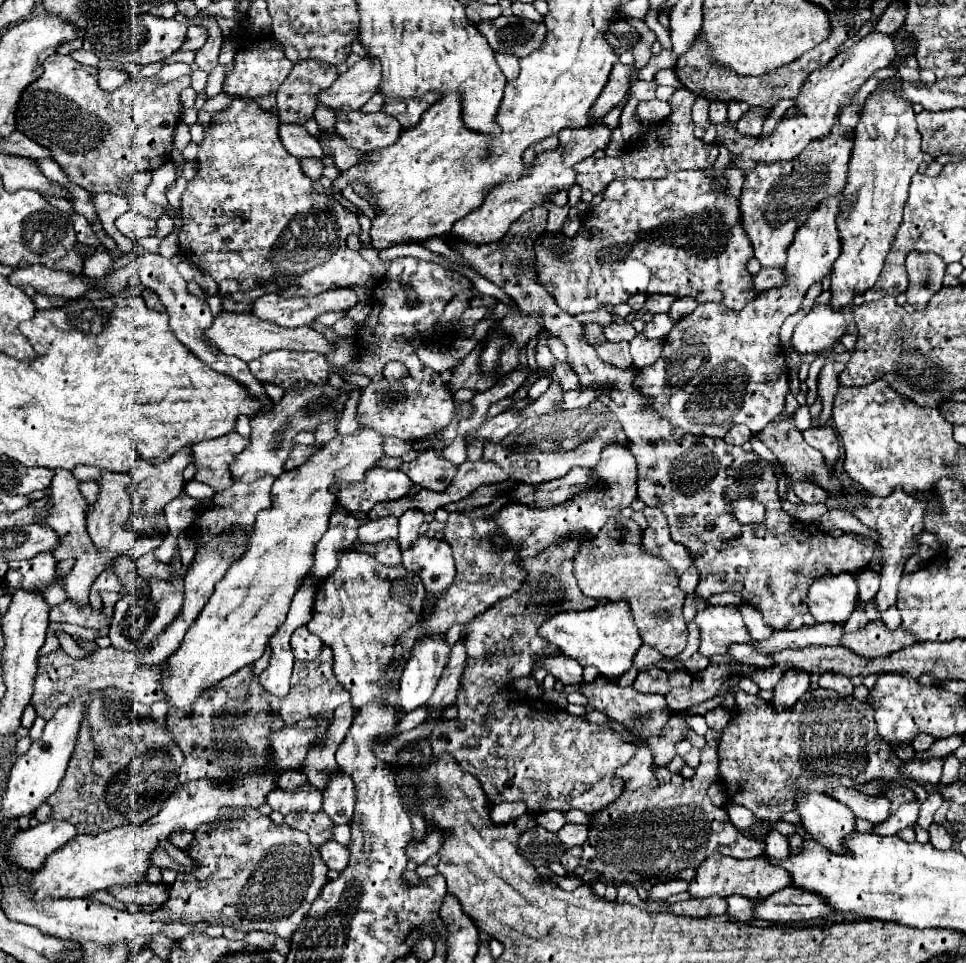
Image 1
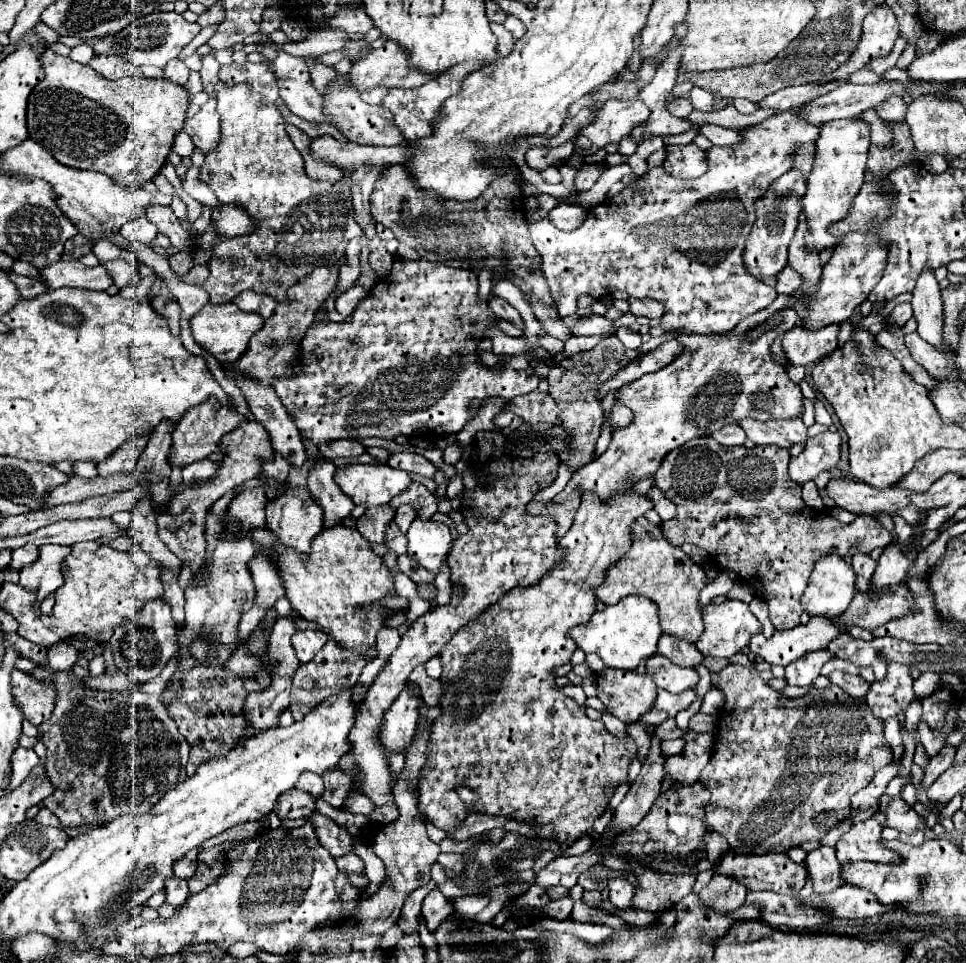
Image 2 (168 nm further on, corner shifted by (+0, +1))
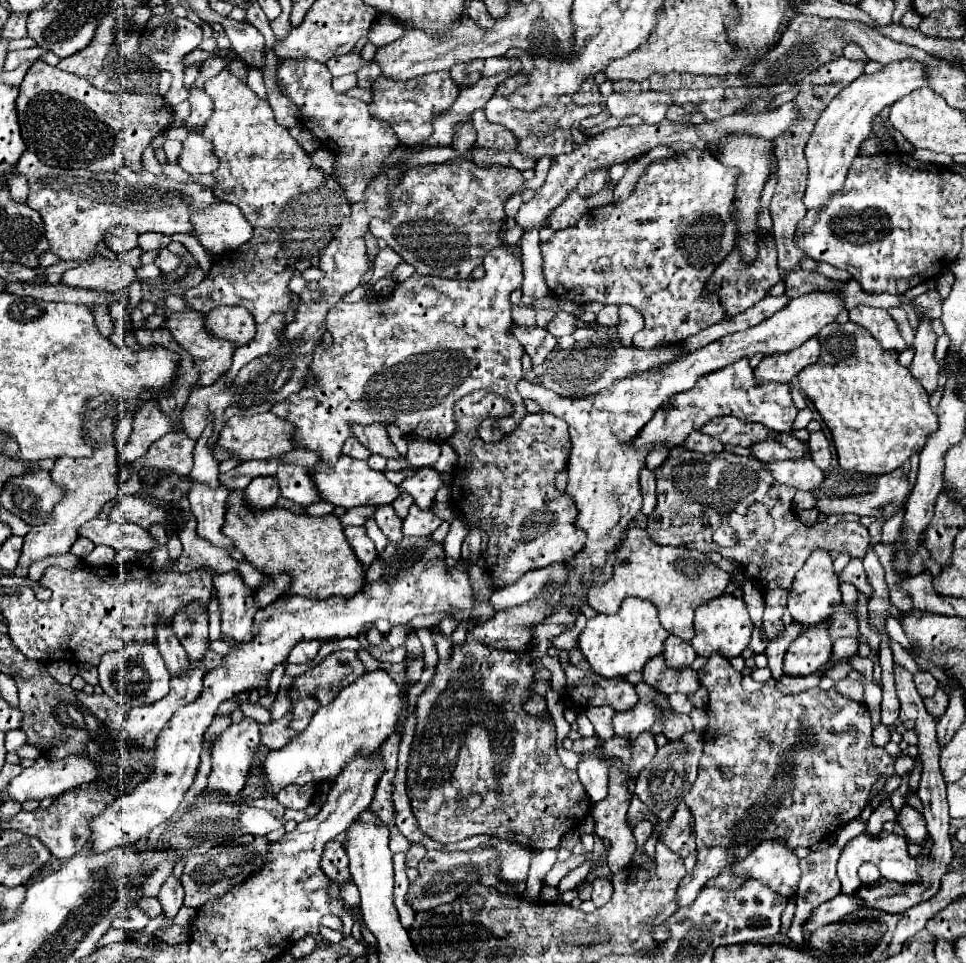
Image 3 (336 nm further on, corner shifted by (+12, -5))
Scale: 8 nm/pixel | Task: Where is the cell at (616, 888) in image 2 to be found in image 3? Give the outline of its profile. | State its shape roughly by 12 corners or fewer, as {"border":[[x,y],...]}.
{"border":[[607,875],[593,881],[591,901],[595,907],[611,899],[613,885]]}

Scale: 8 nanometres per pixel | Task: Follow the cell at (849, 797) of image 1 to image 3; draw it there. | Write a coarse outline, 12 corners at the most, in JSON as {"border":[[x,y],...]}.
{"border":[[903,807],[899,825],[909,843],[927,841],[923,813]]}

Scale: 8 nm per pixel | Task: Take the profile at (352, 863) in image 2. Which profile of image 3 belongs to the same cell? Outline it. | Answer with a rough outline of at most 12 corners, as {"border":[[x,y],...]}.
{"border":[[355,885],[341,889],[341,897],[349,907],[359,905]]}

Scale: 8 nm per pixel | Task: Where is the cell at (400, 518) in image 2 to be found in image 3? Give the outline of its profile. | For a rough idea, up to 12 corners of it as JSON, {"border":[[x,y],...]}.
{"border":[[405,491],[393,501],[399,517],[407,517],[413,497]]}

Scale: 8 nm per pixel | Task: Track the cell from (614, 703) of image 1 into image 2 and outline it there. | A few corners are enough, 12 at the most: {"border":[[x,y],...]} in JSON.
{"border":[[605,667],[597,697],[627,725],[655,705],[649,675]]}

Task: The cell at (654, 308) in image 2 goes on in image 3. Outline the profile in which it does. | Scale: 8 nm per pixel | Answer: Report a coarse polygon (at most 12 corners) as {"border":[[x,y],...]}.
{"border":[[605,305],[595,319],[603,327],[619,323],[615,305]]}

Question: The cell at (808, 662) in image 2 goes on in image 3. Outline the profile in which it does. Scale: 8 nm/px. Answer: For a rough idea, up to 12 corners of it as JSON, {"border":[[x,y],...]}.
{"border":[[829,623],[805,627],[785,655],[787,675],[811,675],[833,655]]}

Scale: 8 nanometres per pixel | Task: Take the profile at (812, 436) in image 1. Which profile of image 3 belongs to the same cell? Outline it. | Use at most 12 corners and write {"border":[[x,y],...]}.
{"border":[[779,433],[751,445],[761,461],[795,459],[805,443]]}

